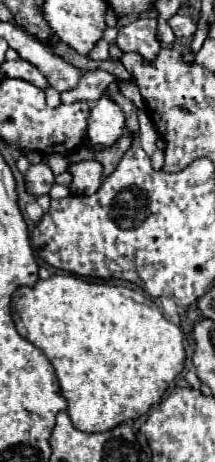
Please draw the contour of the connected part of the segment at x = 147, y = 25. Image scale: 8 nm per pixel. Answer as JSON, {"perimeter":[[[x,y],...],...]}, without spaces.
{"perimeter":[[[134,20],[118,32],[116,44],[122,48],[122,52],[138,52],[144,60],[154,60],[156,52],[160,50],[160,42],[156,36],[156,20]]]}

